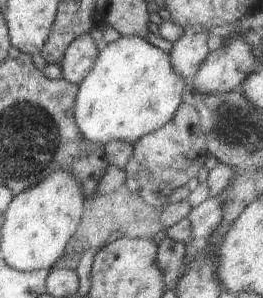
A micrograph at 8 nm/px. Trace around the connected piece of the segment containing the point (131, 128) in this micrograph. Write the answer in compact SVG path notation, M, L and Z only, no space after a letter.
M135 35L121 37L119 41L104 45L99 49L93 70L78 86L73 119L75 119L77 129L85 137L85 141L91 141L102 148L109 145L111 141L123 141L127 145L133 145L141 137L160 129L173 120L177 109L184 102L186 88L185 79L173 69L167 51L162 51L159 47L148 43L148 40Z

